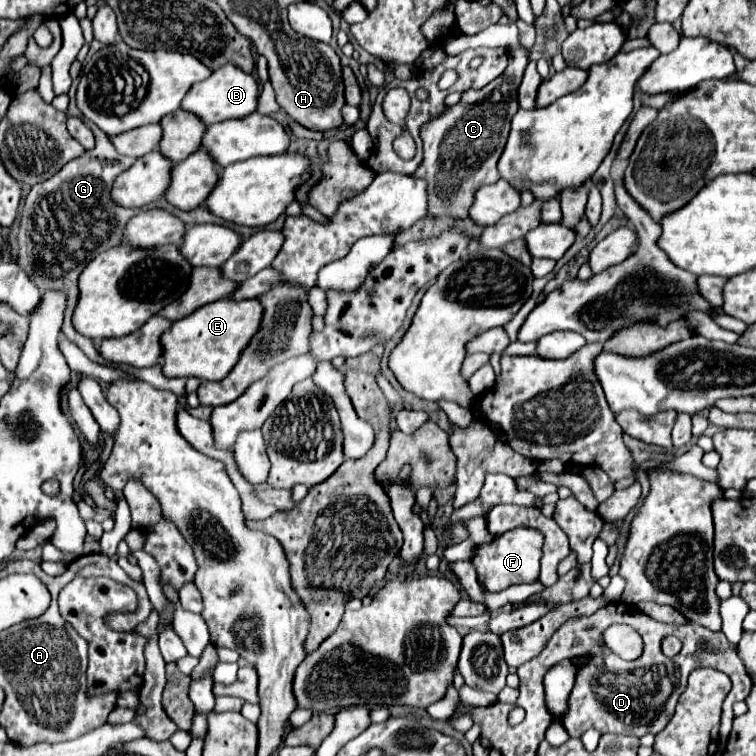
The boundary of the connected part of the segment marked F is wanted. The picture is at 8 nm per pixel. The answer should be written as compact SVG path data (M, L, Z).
M515 527L511 531L505 531L489 545L479 545L473 555L473 565L477 571L477 579L483 583L487 591L501 591L515 583L537 581L541 557L543 557L543 535L535 529Z

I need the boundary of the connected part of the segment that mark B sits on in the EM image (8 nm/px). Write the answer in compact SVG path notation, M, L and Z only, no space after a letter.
M227 63L227 65L219 67L217 71L213 71L213 75L207 77L205 81L195 83L195 87L191 87L191 91L187 91L187 95L181 103L181 109L191 111L193 115L199 115L199 119L209 127L219 121L241 119L241 117L251 115L257 107L257 93L259 93L257 81L251 75L243 73L239 67Z

